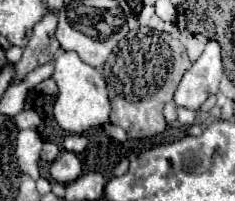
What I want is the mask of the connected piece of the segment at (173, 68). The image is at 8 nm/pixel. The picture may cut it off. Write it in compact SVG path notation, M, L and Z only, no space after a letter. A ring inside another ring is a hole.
M151 28L131 30L103 68L109 100L113 104L111 124L121 126L129 138L147 138L163 132L167 126L163 106L173 100L177 84L189 68L191 60L187 58L185 46L167 32L157 32Z

